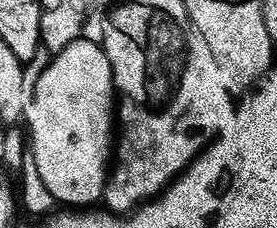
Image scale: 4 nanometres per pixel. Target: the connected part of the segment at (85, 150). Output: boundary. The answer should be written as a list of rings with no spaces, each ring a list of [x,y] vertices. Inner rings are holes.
[[[90,38],[68,42],[62,50],[49,57],[46,69],[33,89],[34,97],[24,113],[24,120],[30,123],[28,151],[36,158],[40,178],[54,195],[55,201],[62,203],[63,200],[66,206],[93,205],[90,203],[101,192],[103,195],[108,184],[108,165],[112,160],[112,105],[116,100],[114,69],[110,67],[110,60],[101,43]]]

